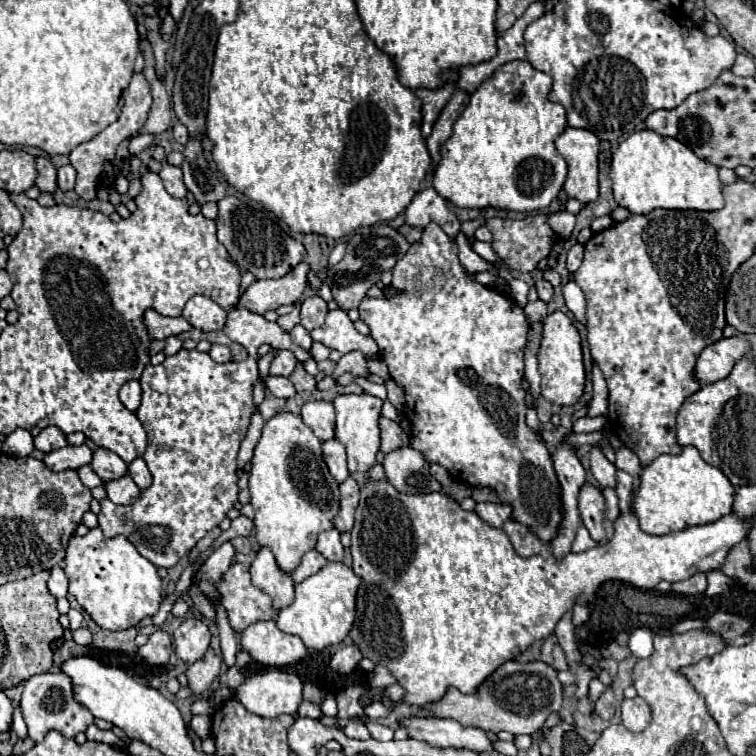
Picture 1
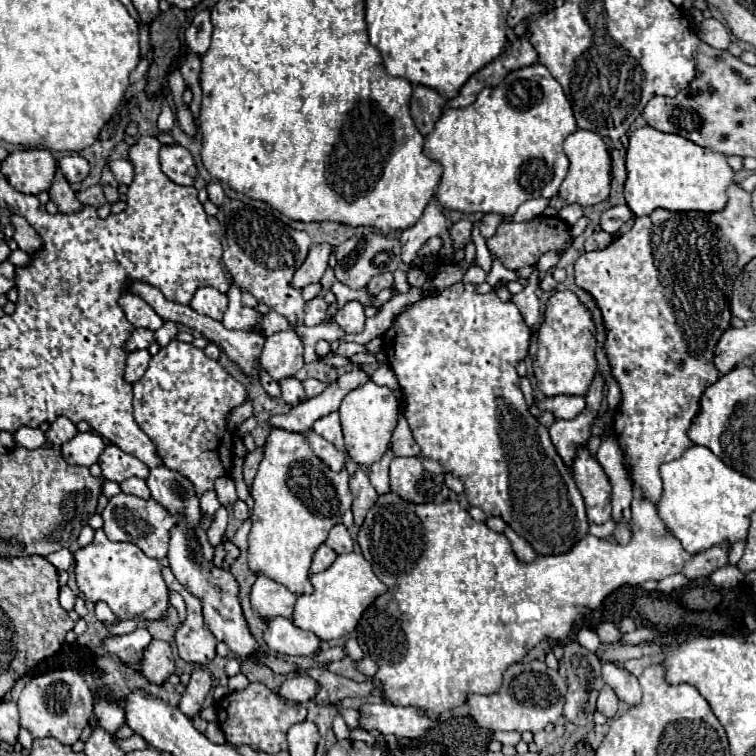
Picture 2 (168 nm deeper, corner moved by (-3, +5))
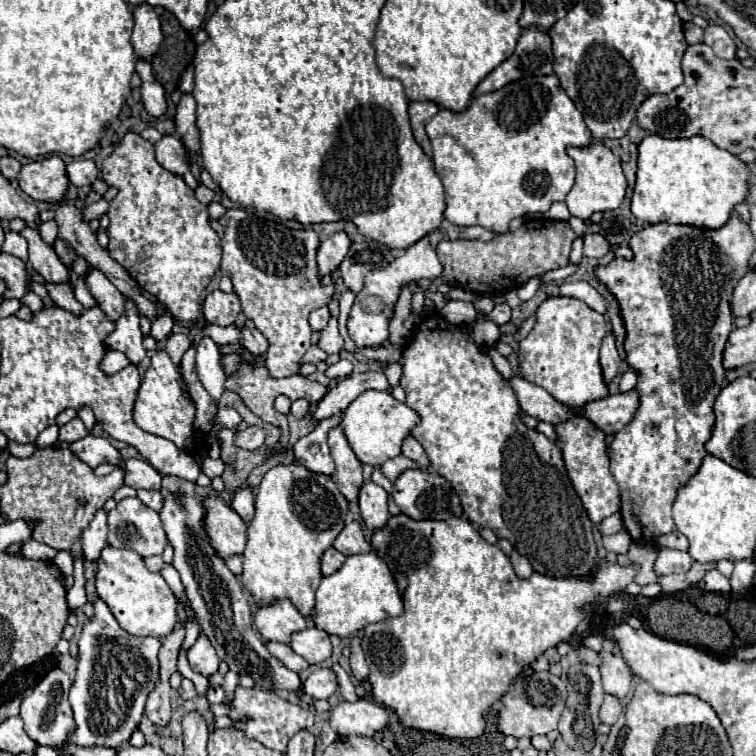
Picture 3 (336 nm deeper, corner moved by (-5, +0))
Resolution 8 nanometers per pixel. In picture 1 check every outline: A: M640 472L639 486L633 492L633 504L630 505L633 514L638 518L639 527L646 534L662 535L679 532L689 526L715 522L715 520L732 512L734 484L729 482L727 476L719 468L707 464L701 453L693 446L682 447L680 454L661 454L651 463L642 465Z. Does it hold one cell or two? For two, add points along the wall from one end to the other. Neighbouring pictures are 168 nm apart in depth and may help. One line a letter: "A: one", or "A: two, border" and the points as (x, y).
A: one

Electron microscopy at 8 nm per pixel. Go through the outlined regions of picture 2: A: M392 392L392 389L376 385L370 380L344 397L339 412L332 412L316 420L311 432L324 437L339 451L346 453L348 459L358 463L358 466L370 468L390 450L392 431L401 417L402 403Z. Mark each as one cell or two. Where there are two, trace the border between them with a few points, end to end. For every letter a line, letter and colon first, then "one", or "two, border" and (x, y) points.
A: two, border (339, 412), (338, 420), (345, 452)

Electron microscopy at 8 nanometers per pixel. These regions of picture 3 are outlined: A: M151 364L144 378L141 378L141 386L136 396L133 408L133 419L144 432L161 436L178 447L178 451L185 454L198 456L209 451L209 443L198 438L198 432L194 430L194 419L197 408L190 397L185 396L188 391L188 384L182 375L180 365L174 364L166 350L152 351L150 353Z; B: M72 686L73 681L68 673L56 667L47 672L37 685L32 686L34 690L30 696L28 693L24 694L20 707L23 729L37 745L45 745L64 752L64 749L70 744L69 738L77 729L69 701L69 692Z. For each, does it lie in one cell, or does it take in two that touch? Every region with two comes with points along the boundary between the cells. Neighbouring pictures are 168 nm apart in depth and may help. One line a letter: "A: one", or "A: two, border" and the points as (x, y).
A: one
B: one

